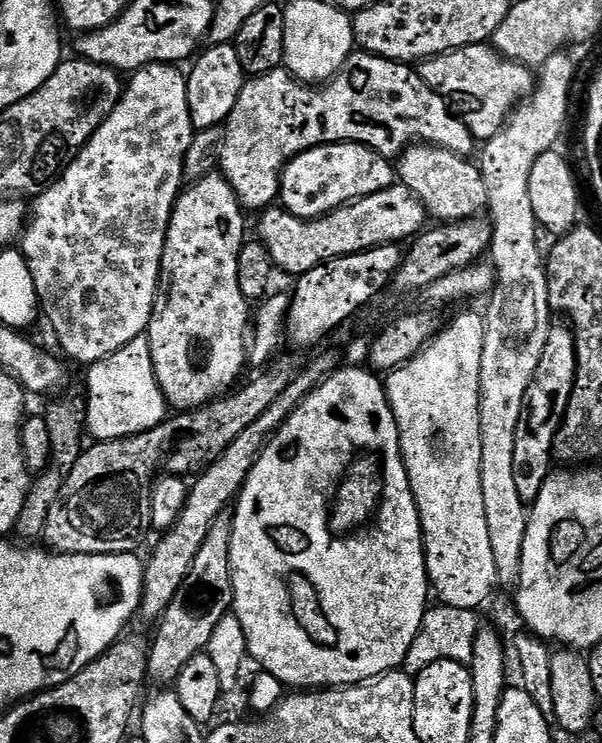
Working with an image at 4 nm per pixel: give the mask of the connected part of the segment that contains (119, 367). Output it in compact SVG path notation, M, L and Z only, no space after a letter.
M147 335L134 338L134 342L130 342L122 350L91 365L87 372L88 423L86 428L93 441L121 440L127 436L137 436L158 426L169 415L169 405L154 374L154 362Z

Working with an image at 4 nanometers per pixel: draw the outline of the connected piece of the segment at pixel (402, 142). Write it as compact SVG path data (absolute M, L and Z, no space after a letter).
M353 50L340 71L319 86L309 86L297 80L280 66L272 72L251 77L245 83L242 94L238 94L238 102L234 102L234 110L228 115L223 130L218 168L230 182L241 208L245 210L264 210L275 205L280 195L280 174L284 167L298 154L323 144L364 144L373 148L379 156L389 158L400 157L404 149L417 142L433 144L435 148L445 148L465 158L471 157L478 148L471 127L449 108L438 93L422 82L419 71L411 63L387 60L363 50Z

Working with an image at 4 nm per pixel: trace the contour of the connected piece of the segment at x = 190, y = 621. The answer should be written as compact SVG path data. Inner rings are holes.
M222 511L210 526L202 548L194 557L194 562L186 574L176 597L169 602L162 619L155 625L156 637L150 640L148 649L147 679L156 686L172 686L176 679L189 671L196 657L207 649L210 638L220 631L222 618L233 611L232 563L230 562L230 542L232 541L231 511Z

